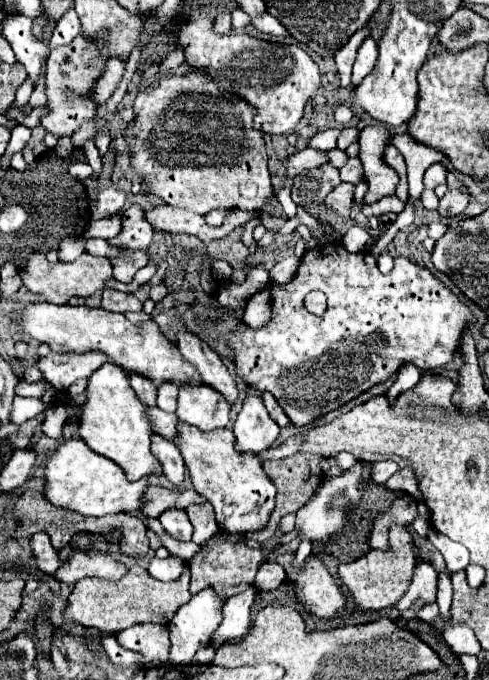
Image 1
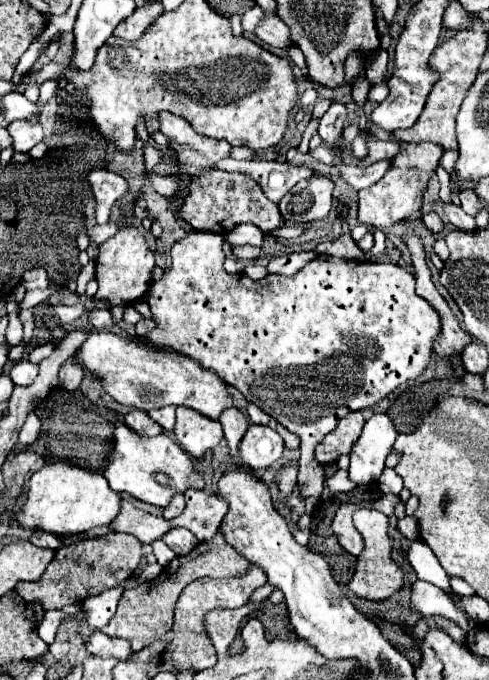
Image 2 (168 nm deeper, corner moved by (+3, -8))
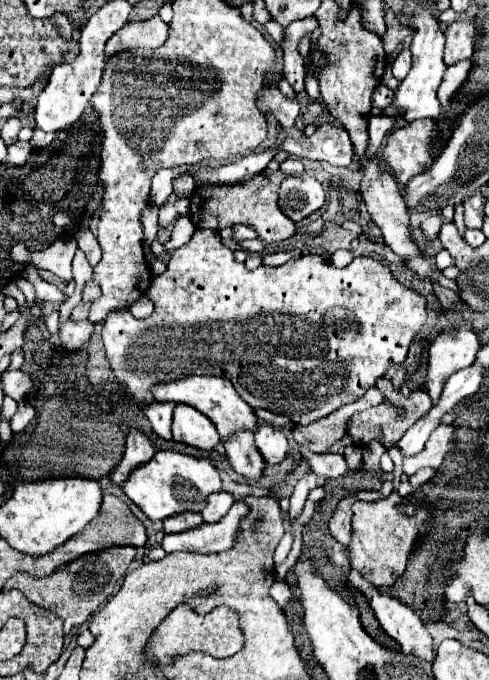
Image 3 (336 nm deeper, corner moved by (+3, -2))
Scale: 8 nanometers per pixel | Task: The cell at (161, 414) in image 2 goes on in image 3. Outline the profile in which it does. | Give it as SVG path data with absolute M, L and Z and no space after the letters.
M155 402L151 406L143 408L143 414L147 416L151 430L163 438L163 440L171 440L171 418L173 418L173 402Z

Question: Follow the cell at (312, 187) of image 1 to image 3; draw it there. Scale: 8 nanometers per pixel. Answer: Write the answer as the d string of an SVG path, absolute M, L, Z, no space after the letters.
M289 176L279 188L279 208L287 218L299 222L325 204L321 182L311 176Z

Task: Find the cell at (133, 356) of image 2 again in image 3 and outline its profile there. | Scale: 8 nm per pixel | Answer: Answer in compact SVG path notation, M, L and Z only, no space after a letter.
M187 376L187 378L181 378L177 382L157 384L157 386L153 386L151 392L153 392L153 396L159 402L175 402L175 404L181 402L181 404L197 408L201 414L205 414L215 424L221 442L229 440L239 430L249 430L249 432L257 430L255 410L235 392L233 384L227 378L217 378L217 376Z

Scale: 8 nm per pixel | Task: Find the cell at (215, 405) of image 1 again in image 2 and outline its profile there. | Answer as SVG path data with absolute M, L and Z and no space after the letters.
M179 406L175 436L177 442L185 448L185 452L199 458L223 440L223 428L217 420L211 420L187 406Z

